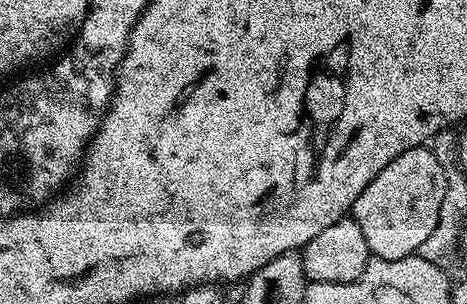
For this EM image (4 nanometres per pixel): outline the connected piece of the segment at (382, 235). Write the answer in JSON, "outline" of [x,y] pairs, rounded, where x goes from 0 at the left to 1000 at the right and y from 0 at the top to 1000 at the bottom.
{"outline":[[[889,480],[861,513],[844,513],[784,618],[775,618],[775,645],[758,658],[749,711],[775,750],[775,766],[784,783],[794,832],[818,855],[861,855],[884,845],[904,816],[906,796],[921,780],[921,763],[929,763],[929,747],[938,740],[942,701],[946,697],[946,658],[955,648],[955,566],[946,539],[938,539],[938,513],[914,480]]]}

